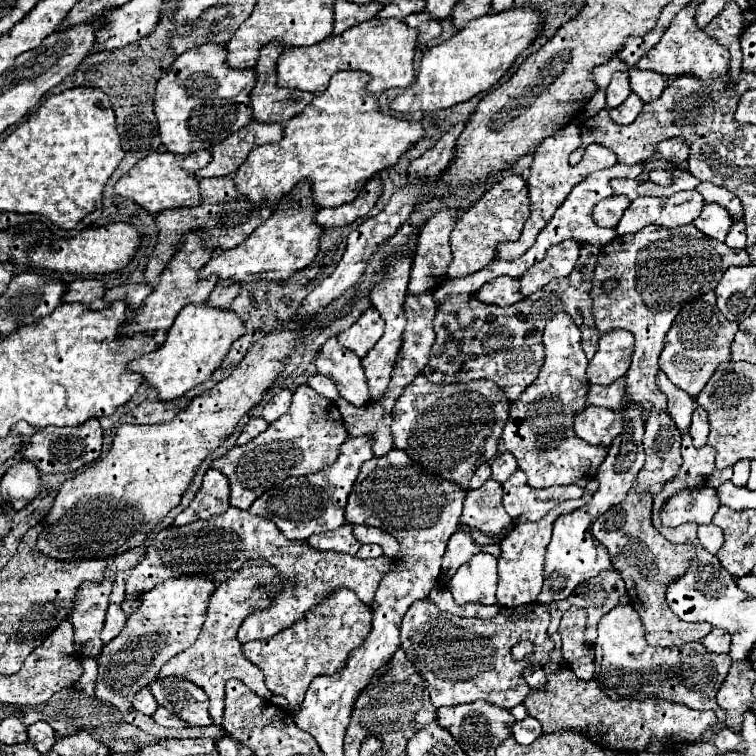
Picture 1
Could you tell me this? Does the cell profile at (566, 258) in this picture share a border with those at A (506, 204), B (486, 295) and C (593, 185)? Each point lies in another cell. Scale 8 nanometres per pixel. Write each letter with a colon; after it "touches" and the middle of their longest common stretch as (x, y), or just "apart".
A: apart
B: touches (520, 288)
C: touches (547, 250)

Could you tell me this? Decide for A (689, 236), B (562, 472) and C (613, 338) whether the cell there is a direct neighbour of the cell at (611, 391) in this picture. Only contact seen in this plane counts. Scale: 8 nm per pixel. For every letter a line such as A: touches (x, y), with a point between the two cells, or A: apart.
A: touches (623, 392)
B: touches (585, 395)
C: touches (608, 384)

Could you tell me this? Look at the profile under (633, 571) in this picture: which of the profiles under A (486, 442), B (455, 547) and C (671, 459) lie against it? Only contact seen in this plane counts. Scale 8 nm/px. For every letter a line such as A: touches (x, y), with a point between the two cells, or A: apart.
A: apart
B: apart
C: touches (642, 494)

